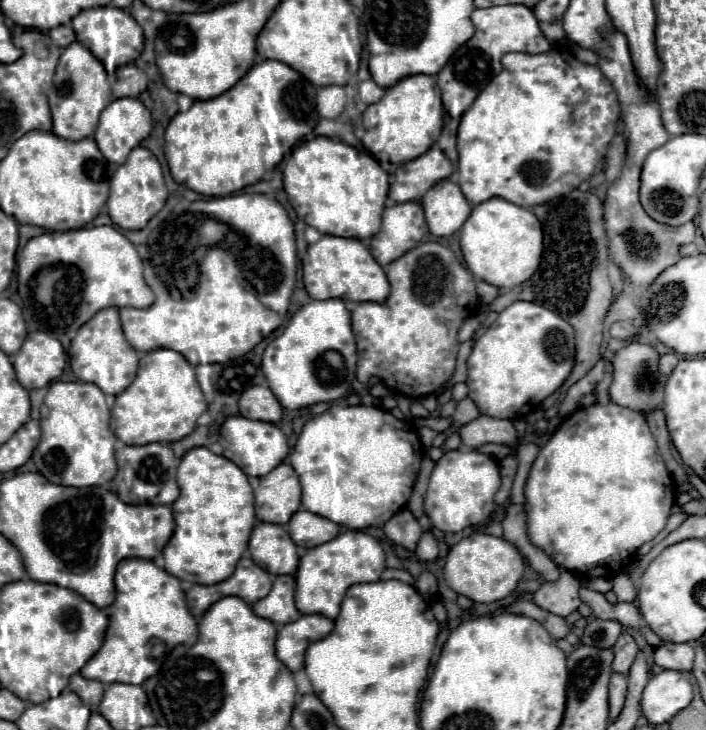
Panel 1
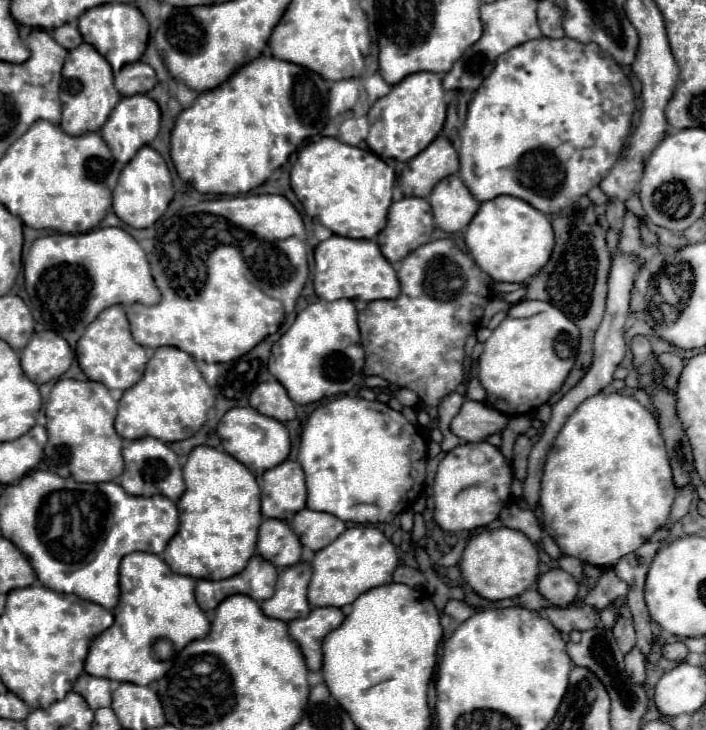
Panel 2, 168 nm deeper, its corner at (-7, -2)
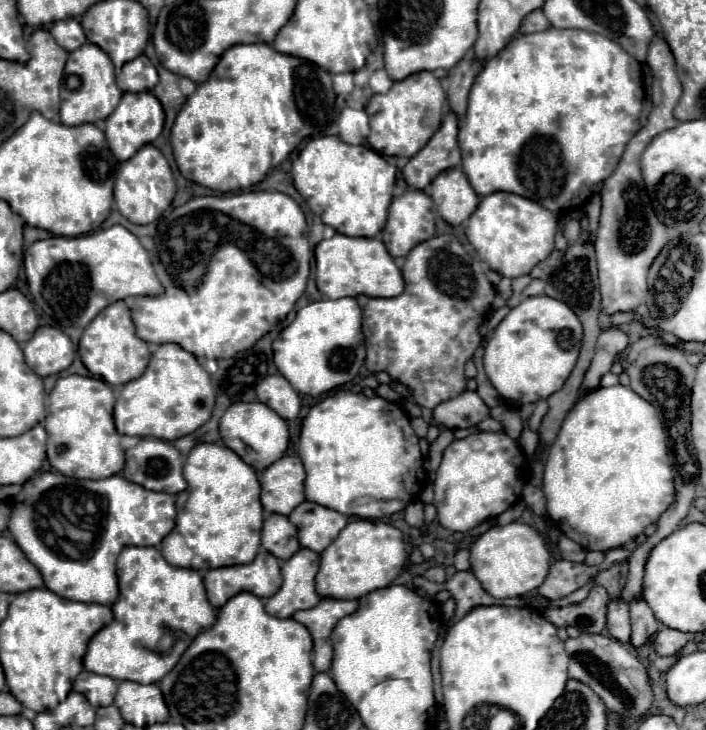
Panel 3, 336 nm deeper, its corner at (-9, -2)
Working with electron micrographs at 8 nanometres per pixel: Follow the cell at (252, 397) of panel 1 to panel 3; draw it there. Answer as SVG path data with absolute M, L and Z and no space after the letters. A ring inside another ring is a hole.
M280 374L266 376L256 386L256 396L258 402L270 406L284 420L294 420L300 412L298 394L292 390L290 382L286 382L286 378L282 378Z

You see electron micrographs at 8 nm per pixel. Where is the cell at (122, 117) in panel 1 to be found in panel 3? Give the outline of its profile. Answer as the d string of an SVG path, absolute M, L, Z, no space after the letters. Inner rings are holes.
M126 92L122 96L122 102L116 106L114 114L110 114L110 118L104 120L104 134L112 154L118 160L126 160L132 158L136 150L142 148L144 144L154 142L160 136L162 126L164 126L164 110L152 92L138 92L138 94Z

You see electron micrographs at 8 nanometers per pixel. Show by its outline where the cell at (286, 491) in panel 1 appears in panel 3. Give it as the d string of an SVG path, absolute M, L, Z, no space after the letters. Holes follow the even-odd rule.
M282 456L274 466L268 466L260 476L264 510L288 516L304 502L304 478L304 466L298 456Z

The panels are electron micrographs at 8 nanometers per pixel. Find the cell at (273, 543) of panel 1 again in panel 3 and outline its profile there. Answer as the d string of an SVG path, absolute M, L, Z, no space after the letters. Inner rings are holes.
M270 514L262 526L262 548L274 554L278 560L288 560L300 550L298 530L282 514Z

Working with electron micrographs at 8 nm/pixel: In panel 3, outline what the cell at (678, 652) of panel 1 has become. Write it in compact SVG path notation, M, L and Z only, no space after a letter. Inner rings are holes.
M664 628L662 632L656 634L654 638L654 648L660 656L672 656L678 654L686 644L688 644L690 636L680 632L680 630L672 630L672 628Z

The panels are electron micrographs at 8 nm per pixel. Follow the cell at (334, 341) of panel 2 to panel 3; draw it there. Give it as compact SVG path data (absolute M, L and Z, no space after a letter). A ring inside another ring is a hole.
M354 298L318 300L298 310L294 322L280 332L272 344L278 372L306 396L320 396L332 388L352 382L366 356L362 334L362 310Z

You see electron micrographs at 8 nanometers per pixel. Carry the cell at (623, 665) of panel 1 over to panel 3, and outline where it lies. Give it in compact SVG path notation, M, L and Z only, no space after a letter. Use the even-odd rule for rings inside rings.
M624 600L608 602L608 632L622 644L630 642L630 608Z

